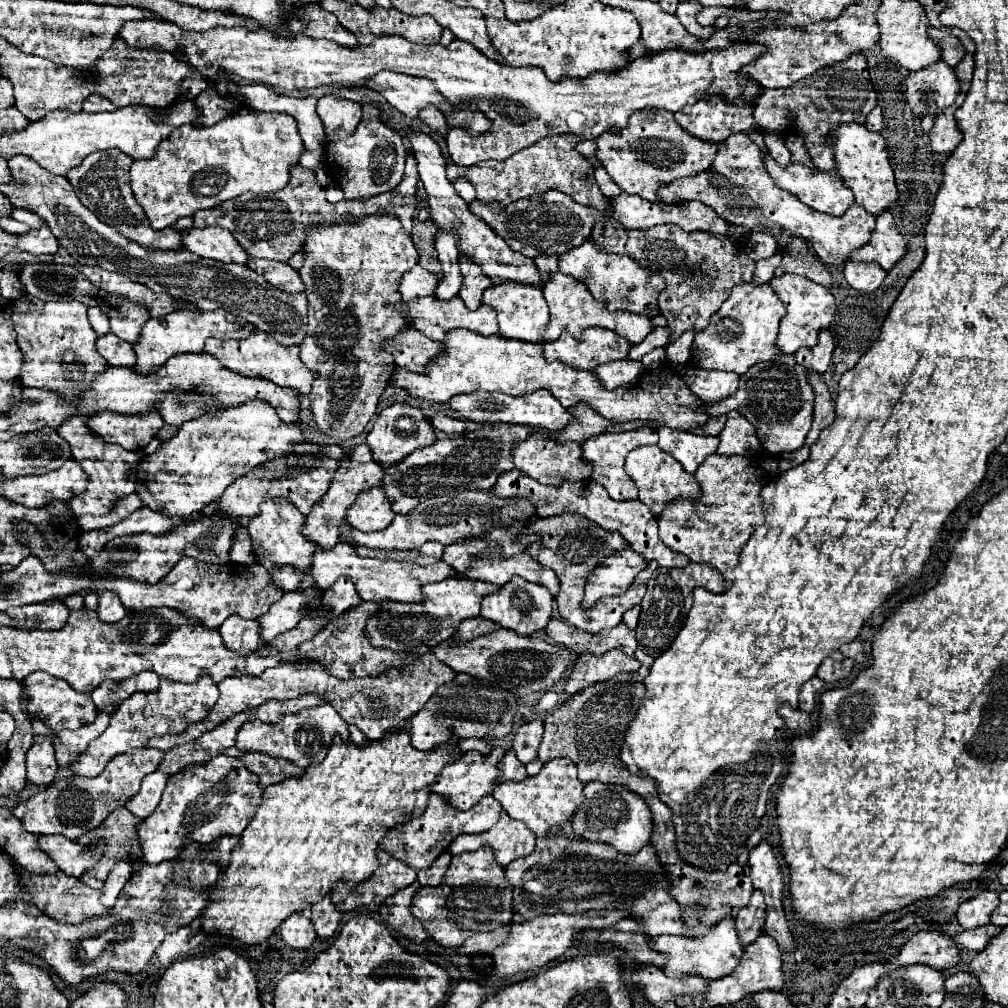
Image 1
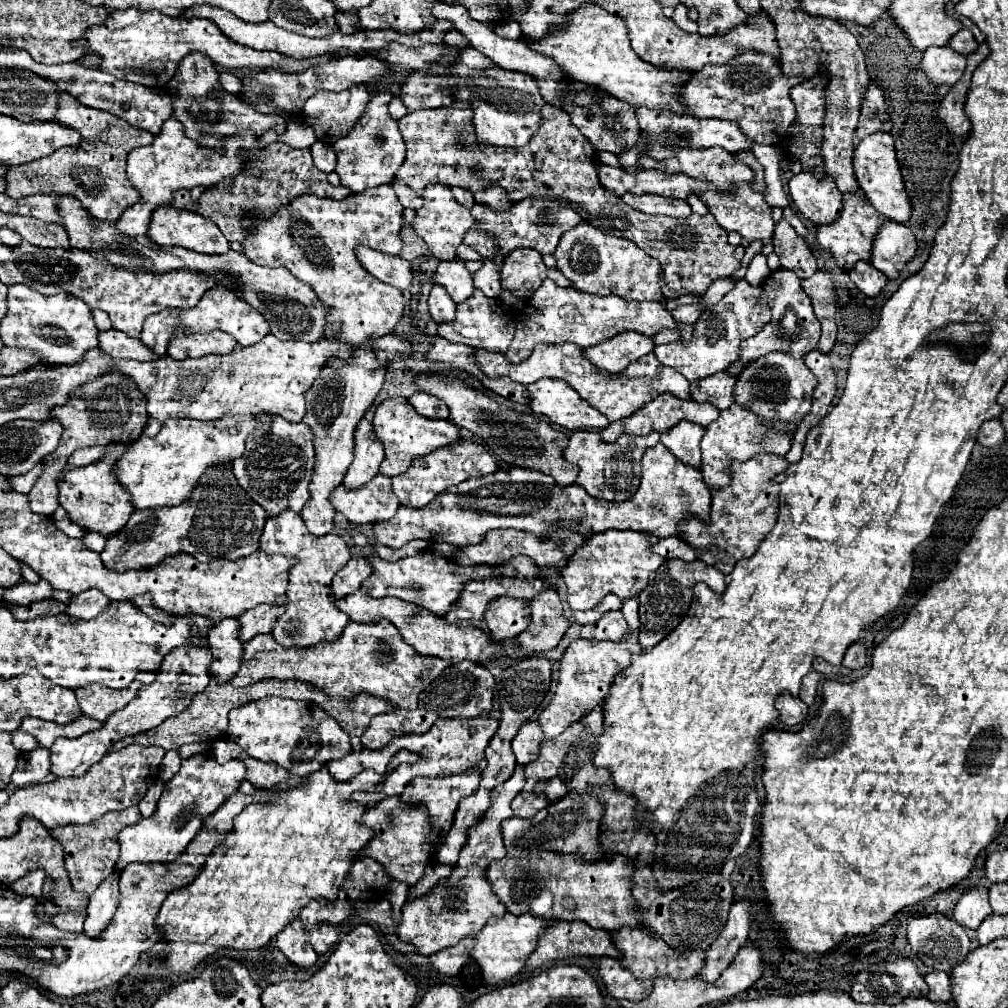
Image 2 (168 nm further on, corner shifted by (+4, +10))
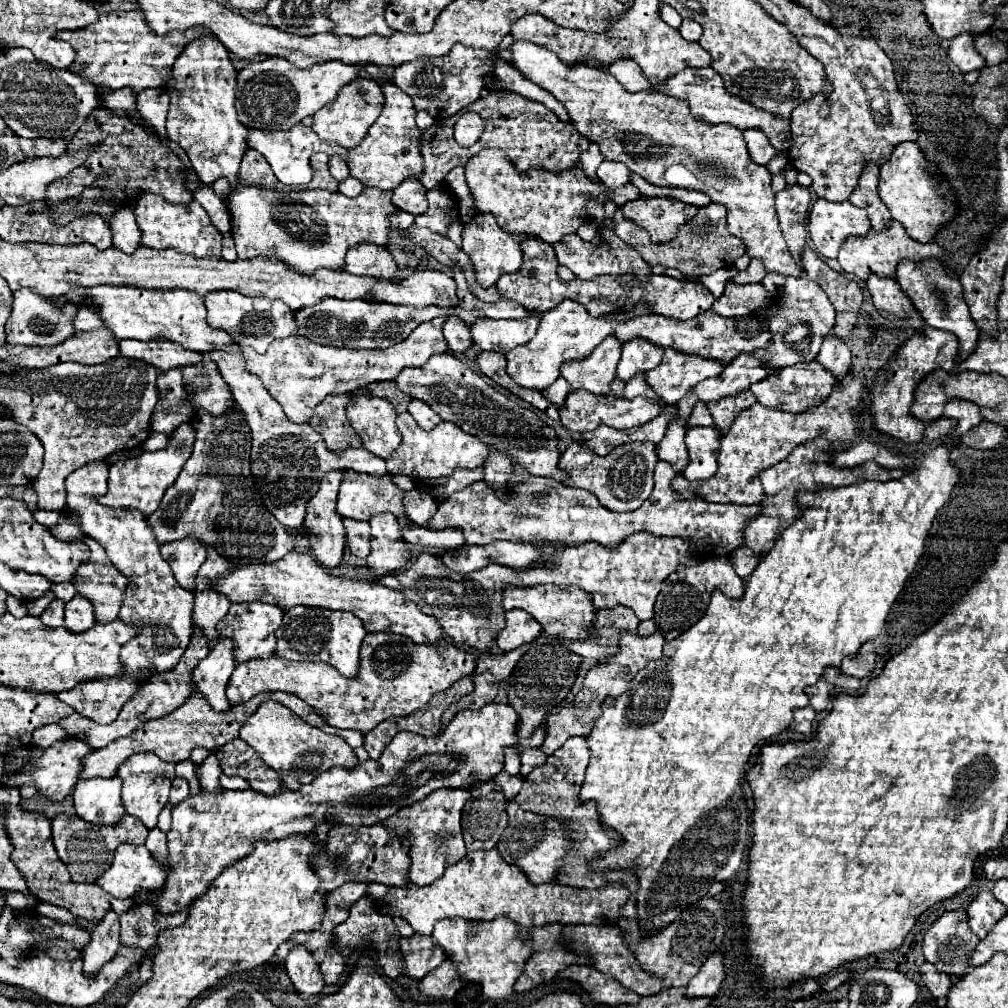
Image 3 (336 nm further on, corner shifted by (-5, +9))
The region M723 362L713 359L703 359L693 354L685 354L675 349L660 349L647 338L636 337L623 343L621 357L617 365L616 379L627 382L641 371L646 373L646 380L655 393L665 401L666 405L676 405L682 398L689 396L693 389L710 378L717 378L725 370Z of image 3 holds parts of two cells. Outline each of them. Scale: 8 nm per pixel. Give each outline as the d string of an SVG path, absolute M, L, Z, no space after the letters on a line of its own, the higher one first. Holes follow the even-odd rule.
M636 337L623 343L616 379L627 382L637 373L653 370L660 364L664 349L647 338Z
M664 349L660 364L646 372L646 380L666 405L676 405L689 396L699 382L719 377L725 366L727 364L719 360Z

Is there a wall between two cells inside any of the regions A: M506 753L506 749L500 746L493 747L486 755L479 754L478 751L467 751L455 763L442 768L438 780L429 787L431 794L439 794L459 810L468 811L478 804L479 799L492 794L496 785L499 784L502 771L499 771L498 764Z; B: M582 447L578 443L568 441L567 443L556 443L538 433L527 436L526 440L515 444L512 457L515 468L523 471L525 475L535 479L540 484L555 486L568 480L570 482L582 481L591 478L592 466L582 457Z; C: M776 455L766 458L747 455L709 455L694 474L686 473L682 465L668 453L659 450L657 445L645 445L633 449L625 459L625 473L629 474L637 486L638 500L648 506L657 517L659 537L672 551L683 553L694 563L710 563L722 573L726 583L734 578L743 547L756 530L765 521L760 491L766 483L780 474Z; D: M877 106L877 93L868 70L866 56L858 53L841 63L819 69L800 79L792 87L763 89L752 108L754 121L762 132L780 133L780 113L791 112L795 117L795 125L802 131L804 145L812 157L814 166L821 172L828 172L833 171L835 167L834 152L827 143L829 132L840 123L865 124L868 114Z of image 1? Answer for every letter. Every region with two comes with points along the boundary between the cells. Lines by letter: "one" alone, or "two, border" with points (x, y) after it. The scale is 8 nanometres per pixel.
A: one
B: one
C: two, border (694, 474), (699, 495), (693, 498), (684, 495), (671, 499), (661, 509), (657, 518)
D: one

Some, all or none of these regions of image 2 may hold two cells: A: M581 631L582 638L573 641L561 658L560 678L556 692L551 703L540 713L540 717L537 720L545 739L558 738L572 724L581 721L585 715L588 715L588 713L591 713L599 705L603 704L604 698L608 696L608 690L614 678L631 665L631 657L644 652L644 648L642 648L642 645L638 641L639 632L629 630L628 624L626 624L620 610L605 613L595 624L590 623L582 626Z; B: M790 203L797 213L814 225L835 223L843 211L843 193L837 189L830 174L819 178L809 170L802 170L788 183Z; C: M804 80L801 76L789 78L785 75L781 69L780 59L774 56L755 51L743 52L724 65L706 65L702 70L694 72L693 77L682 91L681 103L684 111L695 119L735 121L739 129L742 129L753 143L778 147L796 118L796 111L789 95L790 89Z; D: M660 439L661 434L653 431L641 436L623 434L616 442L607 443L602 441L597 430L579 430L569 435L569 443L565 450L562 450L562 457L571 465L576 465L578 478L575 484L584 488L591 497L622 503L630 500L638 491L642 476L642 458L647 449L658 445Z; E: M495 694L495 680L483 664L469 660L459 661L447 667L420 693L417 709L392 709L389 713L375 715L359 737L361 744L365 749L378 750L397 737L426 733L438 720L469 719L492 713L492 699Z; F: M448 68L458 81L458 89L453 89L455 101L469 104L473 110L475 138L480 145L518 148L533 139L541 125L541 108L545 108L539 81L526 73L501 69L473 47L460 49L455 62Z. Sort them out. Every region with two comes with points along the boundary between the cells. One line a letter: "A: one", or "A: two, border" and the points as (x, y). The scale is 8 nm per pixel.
A: two, border (630, 631), (617, 640), (582, 638)
B: one
C: one
D: one
E: one
F: one

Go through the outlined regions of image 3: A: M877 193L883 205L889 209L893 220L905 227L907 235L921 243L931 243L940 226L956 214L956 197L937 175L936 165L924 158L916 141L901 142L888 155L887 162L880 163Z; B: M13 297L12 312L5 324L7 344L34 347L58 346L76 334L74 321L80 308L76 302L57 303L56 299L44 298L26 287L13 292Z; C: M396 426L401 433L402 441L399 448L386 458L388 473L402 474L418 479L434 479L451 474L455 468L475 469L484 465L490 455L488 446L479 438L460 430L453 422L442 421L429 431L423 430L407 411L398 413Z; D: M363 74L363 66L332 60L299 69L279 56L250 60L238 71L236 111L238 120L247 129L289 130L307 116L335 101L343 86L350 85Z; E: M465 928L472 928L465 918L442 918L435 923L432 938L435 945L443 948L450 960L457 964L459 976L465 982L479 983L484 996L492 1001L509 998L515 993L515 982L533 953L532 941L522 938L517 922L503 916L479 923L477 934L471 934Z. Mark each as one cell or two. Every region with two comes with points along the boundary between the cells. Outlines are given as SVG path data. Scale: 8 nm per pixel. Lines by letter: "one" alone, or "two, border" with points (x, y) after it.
A: one
B: one
C: one
D: one
E: one

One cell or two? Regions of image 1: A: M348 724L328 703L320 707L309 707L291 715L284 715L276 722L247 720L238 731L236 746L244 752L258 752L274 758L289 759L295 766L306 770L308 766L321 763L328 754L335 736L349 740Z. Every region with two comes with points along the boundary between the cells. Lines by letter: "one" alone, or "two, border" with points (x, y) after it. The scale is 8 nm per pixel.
A: one

